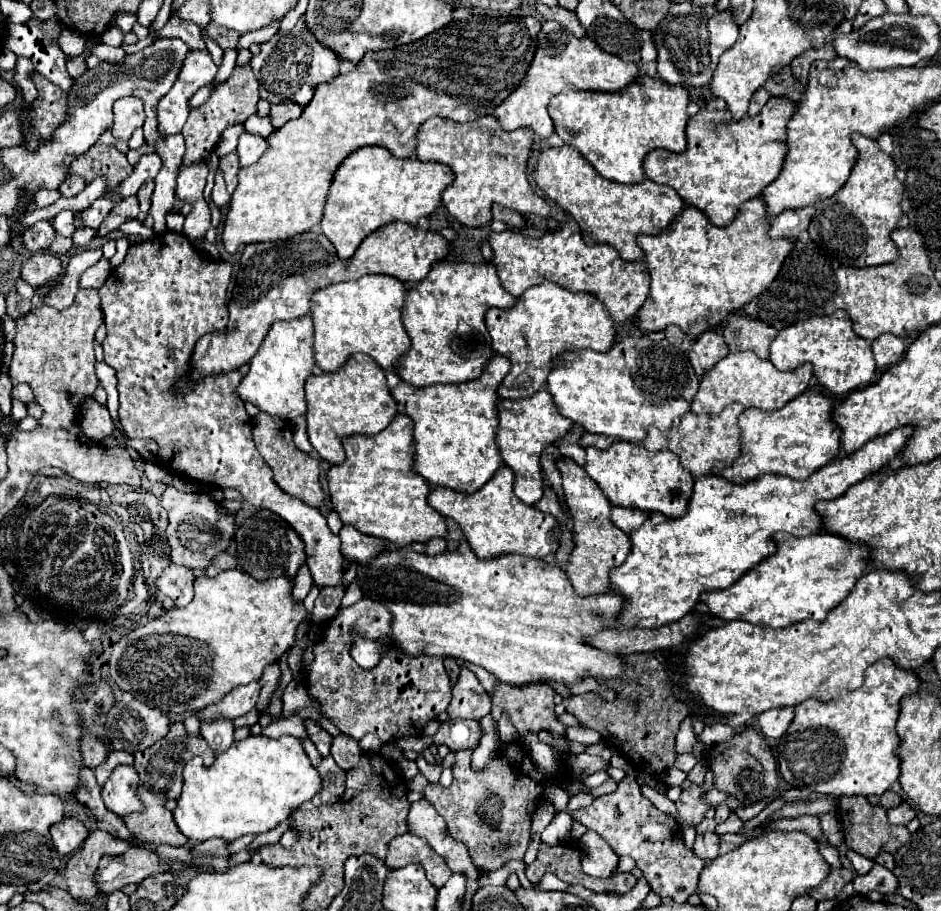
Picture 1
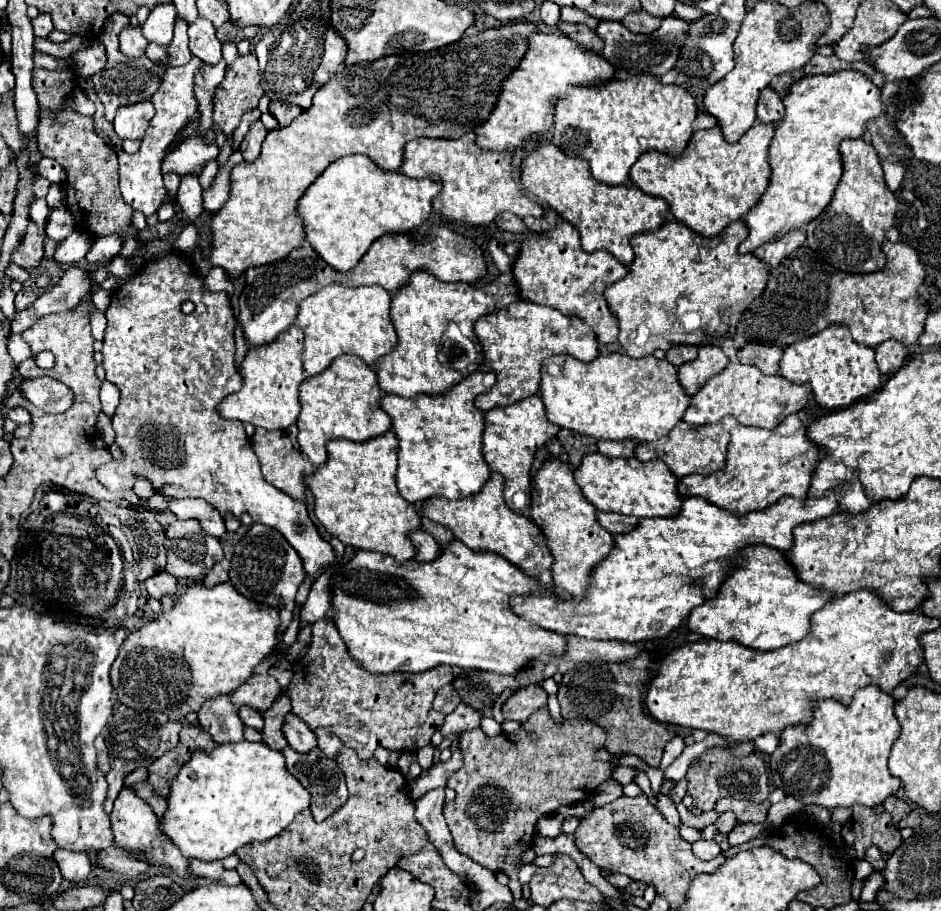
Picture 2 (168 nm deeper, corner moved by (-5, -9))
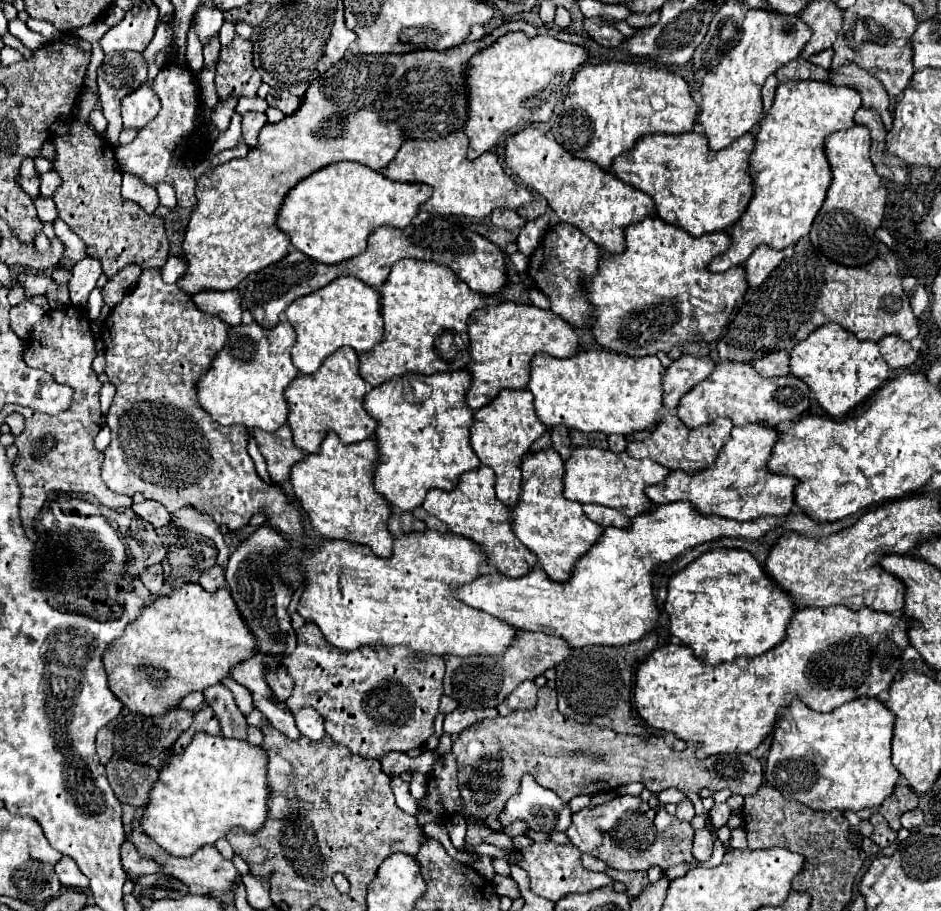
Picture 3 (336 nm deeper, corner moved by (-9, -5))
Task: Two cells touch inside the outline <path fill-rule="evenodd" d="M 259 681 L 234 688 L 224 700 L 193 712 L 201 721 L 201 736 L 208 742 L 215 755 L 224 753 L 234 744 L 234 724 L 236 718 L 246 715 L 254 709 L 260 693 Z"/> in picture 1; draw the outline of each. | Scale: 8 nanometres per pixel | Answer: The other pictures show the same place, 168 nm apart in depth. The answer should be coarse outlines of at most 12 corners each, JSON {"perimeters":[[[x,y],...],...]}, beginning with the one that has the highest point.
{"perimeters":[[[259,681],[193,712],[201,722],[233,722],[255,708]],[[229,720],[201,722],[201,736],[215,755],[234,744]]]}

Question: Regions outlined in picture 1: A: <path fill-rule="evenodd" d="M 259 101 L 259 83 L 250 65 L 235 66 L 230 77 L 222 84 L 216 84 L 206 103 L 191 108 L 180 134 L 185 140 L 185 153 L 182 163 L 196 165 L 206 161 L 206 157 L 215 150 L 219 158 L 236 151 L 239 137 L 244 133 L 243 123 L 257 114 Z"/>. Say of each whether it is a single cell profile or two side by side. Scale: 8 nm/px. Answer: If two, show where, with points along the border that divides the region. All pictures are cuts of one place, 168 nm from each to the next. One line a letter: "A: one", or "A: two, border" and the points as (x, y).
A: two, border (242, 123), (227, 127), (221, 133), (214, 147), (215, 149)

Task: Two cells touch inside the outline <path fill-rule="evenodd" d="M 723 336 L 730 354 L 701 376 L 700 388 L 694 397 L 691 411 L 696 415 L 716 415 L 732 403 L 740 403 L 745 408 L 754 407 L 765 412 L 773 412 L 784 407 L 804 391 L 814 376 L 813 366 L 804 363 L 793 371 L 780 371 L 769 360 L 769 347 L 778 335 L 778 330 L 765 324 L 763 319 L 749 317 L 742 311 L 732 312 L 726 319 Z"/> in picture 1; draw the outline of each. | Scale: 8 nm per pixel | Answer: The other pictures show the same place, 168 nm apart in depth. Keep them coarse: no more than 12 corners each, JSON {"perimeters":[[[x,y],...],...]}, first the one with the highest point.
{"perimeters":[[[742,311],[726,319],[731,353],[751,351],[769,359],[778,330]],[[751,351],[731,353],[701,376],[691,411],[732,403],[773,412],[814,376],[780,371]]]}

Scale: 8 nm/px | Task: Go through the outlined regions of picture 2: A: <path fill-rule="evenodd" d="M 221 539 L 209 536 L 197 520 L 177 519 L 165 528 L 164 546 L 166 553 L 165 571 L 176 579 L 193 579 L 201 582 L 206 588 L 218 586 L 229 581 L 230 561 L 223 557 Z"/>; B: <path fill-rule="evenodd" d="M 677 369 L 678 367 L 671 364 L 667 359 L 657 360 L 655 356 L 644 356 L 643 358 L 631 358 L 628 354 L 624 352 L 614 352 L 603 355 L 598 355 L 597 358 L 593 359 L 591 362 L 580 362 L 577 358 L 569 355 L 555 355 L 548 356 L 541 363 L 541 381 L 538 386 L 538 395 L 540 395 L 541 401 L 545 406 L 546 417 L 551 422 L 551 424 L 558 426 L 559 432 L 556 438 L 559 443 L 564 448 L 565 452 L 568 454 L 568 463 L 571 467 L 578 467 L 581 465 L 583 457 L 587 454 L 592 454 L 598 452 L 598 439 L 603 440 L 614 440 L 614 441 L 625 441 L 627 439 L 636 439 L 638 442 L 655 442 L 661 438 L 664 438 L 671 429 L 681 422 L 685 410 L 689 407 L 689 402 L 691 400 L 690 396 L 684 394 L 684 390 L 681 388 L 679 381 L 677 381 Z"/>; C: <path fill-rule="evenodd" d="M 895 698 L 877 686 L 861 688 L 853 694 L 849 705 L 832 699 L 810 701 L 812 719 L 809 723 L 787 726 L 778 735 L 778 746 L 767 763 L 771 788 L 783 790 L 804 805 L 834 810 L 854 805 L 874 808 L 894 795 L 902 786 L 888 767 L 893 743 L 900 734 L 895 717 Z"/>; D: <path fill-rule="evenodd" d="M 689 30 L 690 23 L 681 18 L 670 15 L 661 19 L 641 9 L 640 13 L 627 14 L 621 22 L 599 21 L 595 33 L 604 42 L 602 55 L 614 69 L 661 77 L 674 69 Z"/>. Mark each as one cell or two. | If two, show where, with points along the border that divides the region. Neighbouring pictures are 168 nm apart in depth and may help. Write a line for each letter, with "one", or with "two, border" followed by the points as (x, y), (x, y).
A: two, border (224, 557), (211, 569), (201, 581)
B: two, border (560, 429), (570, 429), (579, 434), (592, 436), (597, 439)
C: one
D: two, border (662, 19), (657, 28), (648, 33), (633, 32), (619, 22)

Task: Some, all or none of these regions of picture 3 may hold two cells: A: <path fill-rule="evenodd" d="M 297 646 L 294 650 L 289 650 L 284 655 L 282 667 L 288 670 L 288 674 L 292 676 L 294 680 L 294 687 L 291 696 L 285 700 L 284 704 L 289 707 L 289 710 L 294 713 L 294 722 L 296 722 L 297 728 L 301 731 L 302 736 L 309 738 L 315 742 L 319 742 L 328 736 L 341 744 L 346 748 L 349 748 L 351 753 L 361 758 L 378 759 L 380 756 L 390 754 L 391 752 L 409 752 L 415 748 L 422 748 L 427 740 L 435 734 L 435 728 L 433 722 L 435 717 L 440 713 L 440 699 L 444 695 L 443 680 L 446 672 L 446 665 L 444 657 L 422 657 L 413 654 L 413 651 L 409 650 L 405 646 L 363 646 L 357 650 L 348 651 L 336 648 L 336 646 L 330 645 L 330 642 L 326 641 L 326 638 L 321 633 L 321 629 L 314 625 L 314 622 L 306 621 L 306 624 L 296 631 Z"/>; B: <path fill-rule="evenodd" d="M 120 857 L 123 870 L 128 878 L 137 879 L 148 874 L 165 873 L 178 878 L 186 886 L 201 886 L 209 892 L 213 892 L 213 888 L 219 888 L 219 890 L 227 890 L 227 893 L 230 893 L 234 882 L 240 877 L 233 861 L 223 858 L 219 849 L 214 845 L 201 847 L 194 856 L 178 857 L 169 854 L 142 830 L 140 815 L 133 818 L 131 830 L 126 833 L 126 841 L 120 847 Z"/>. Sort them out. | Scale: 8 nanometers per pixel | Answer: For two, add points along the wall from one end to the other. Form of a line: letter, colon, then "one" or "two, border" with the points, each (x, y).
A: two, border (293, 712), (305, 706), (312, 707), (322, 718), (327, 735)
B: two, border (126, 841), (128, 840), (143, 856), (155, 860), (162, 872)

